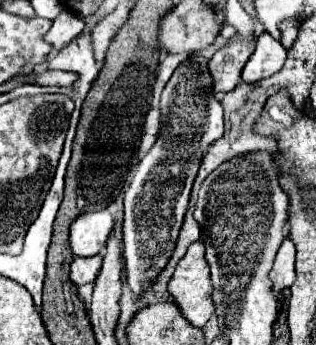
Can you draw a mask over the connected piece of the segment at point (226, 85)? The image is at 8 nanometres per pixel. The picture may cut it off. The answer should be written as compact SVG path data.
M233 41L211 57L209 69L215 81L215 97L221 99L241 83L241 71L253 53L253 47L255 43L251 41Z

